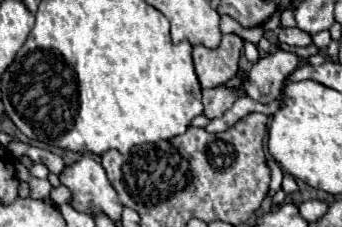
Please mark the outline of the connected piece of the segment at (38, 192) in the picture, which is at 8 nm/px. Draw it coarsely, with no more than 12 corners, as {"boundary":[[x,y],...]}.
{"boundary":[[24,178],[30,184],[32,198],[44,198],[50,194],[52,186],[48,180]]}

